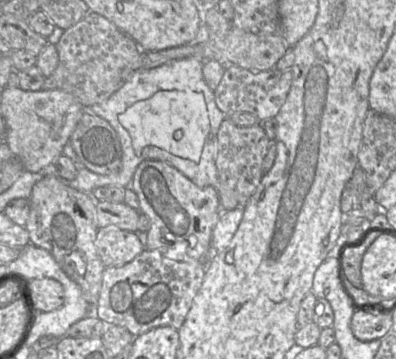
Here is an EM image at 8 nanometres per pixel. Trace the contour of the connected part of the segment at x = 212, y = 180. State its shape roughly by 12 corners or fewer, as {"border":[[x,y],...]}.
{"border":[[217,136],[192,161],[145,147],[141,160],[167,162],[199,187],[216,189]]}

